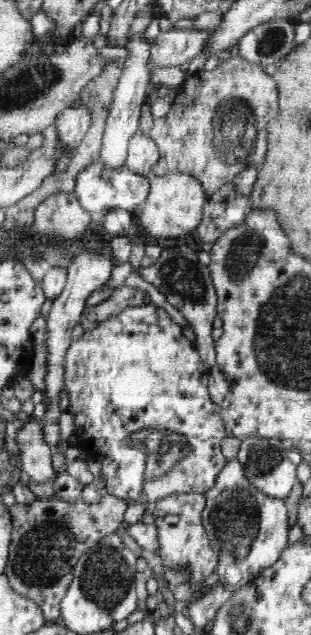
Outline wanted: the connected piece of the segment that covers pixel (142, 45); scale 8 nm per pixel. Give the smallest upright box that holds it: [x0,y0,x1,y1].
[99,33,152,169]

